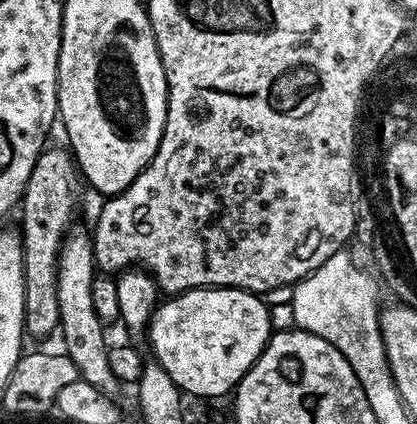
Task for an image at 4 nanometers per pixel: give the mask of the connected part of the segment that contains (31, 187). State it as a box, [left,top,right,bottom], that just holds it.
[19,147,83,336]

